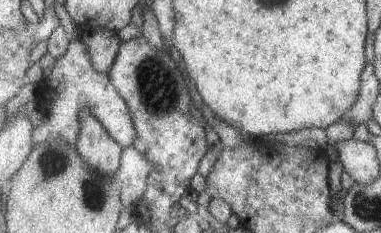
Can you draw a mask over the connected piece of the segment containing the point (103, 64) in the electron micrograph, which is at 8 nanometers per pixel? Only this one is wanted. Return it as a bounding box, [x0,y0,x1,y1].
[83,26,122,73]

